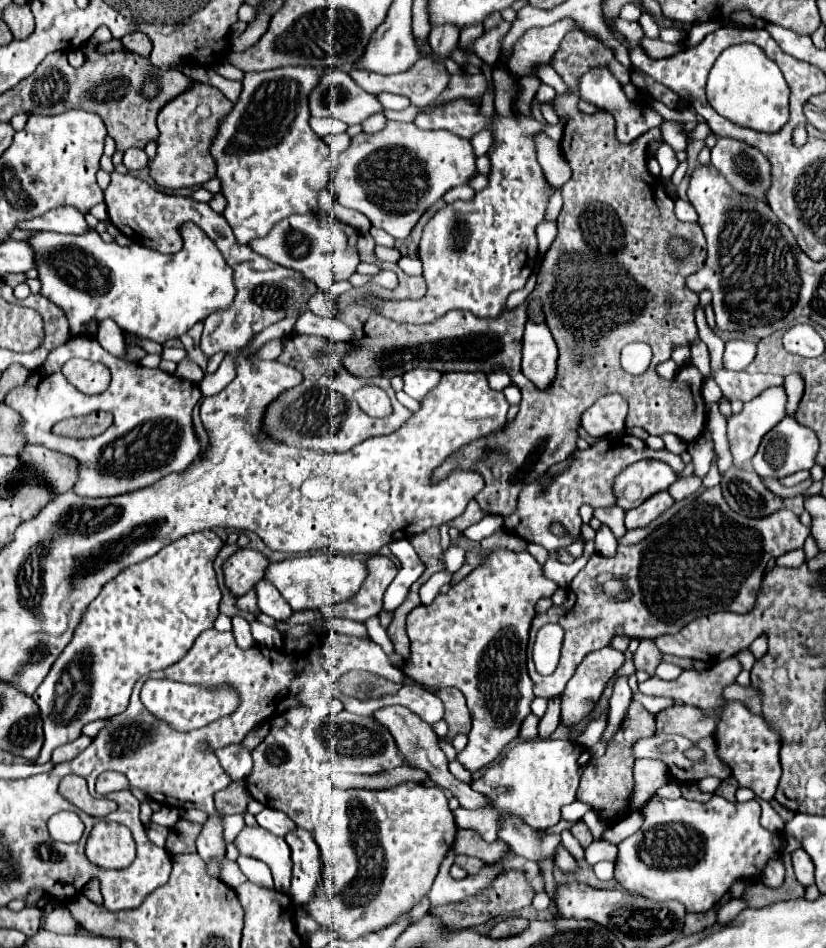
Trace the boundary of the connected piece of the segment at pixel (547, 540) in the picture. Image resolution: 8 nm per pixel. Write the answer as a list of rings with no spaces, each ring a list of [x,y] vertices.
[[[620,437],[620,439],[612,439],[612,441],[606,441],[606,443],[600,443],[600,445],[594,445],[586,451],[578,451],[574,453],[576,455],[576,461],[564,469],[560,475],[556,475],[546,493],[540,493],[540,479],[532,481],[526,489],[522,489],[520,493],[520,499],[518,499],[518,511],[508,515],[506,521],[504,521],[504,527],[506,531],[526,539],[526,541],[532,541],[532,543],[538,543],[538,545],[544,545],[548,551],[550,549],[556,549],[556,547],[564,547],[564,545],[570,545],[572,541],[568,539],[560,539],[556,535],[552,535],[548,531],[548,525],[552,521],[560,521],[570,533],[578,535],[580,533],[580,515],[578,515],[578,509],[588,503],[592,505],[594,509],[596,507],[612,507],[616,505],[616,497],[614,497],[614,479],[618,477],[618,473],[622,473],[628,465],[640,461],[640,459],[660,459],[664,463],[668,463],[678,475],[684,471],[684,461],[680,455],[674,455],[670,453],[668,449],[660,449],[660,451],[654,451],[650,449],[644,441],[640,441],[638,437]]]

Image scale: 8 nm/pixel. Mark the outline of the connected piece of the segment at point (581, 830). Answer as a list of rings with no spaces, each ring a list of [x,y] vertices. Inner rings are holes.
[[[576,821],[574,827],[572,827],[572,833],[580,841],[582,847],[588,847],[592,843],[592,835],[590,835],[590,831],[588,831],[588,827],[586,827],[584,821]]]

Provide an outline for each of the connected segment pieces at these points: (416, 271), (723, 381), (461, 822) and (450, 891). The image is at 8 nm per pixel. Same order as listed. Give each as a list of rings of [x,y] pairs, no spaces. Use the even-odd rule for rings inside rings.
[[[402,255],[400,261],[398,261],[400,269],[406,273],[406,275],[422,275],[422,263],[418,259],[410,259],[408,255]]]
[[[718,371],[714,375],[714,381],[718,383],[718,387],[722,389],[722,393],[734,401],[750,401],[752,397],[756,397],[760,391],[764,391],[764,387],[772,387],[772,385],[782,385],[782,377],[778,375],[764,375],[764,373],[734,373],[734,371]]]
[[[458,807],[454,811],[454,817],[460,829],[472,829],[488,843],[496,841],[496,831],[498,831],[498,809],[496,807],[488,807],[482,811],[466,811]]]
[[[450,851],[448,857],[444,859],[440,873],[438,873],[438,877],[436,877],[436,881],[428,893],[432,907],[454,903],[454,901],[460,901],[464,897],[470,897],[470,895],[482,891],[484,887],[488,887],[496,879],[496,875],[502,873],[502,863],[498,863],[498,865],[484,867],[480,873],[468,875],[462,881],[456,881],[448,875],[448,869],[452,867],[452,863],[454,863],[454,851]]]

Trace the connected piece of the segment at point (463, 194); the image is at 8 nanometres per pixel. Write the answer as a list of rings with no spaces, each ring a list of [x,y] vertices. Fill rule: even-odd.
[[[462,185],[462,187],[454,187],[450,189],[442,199],[446,203],[454,203],[454,201],[472,201],[476,195],[476,191],[470,185]]]

